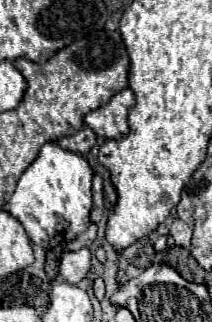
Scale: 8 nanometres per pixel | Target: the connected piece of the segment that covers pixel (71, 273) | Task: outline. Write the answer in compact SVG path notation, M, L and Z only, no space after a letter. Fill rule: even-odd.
M79 249L79 251L65 251L59 263L59 275L71 283L77 285L85 279L87 271L91 267L91 253L89 249Z

